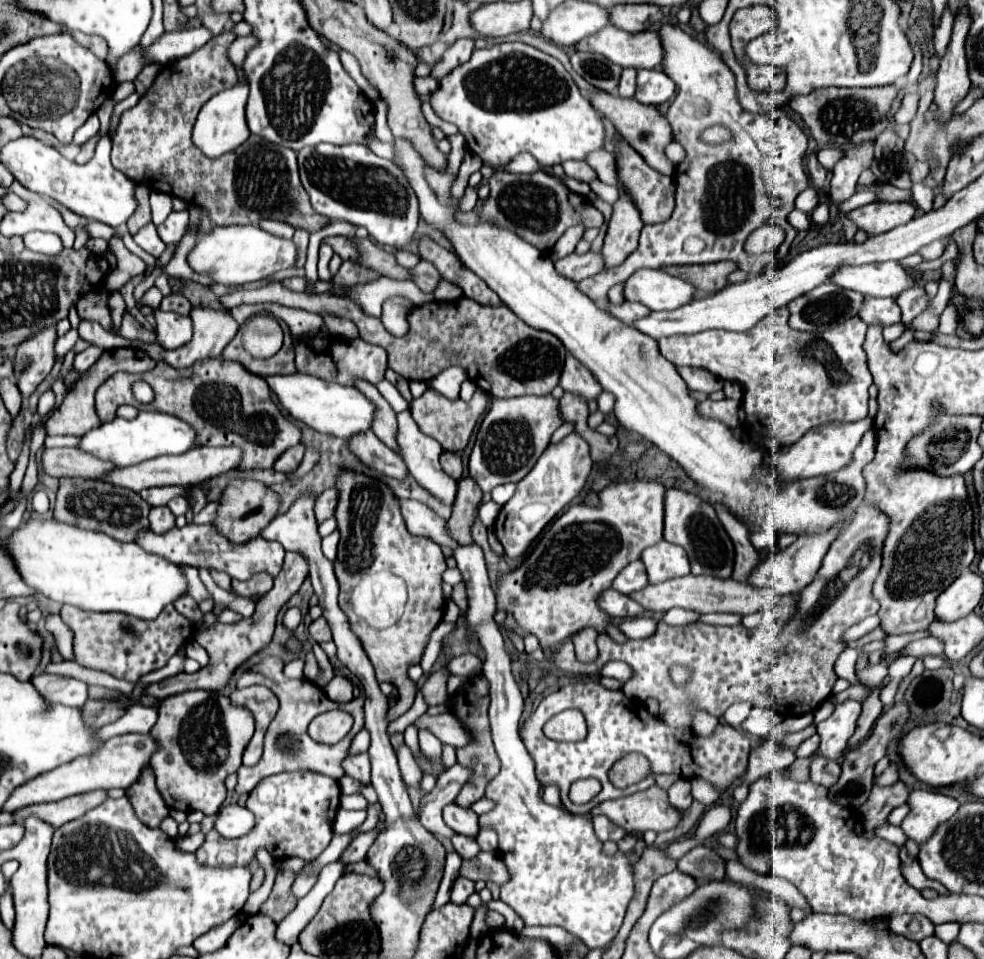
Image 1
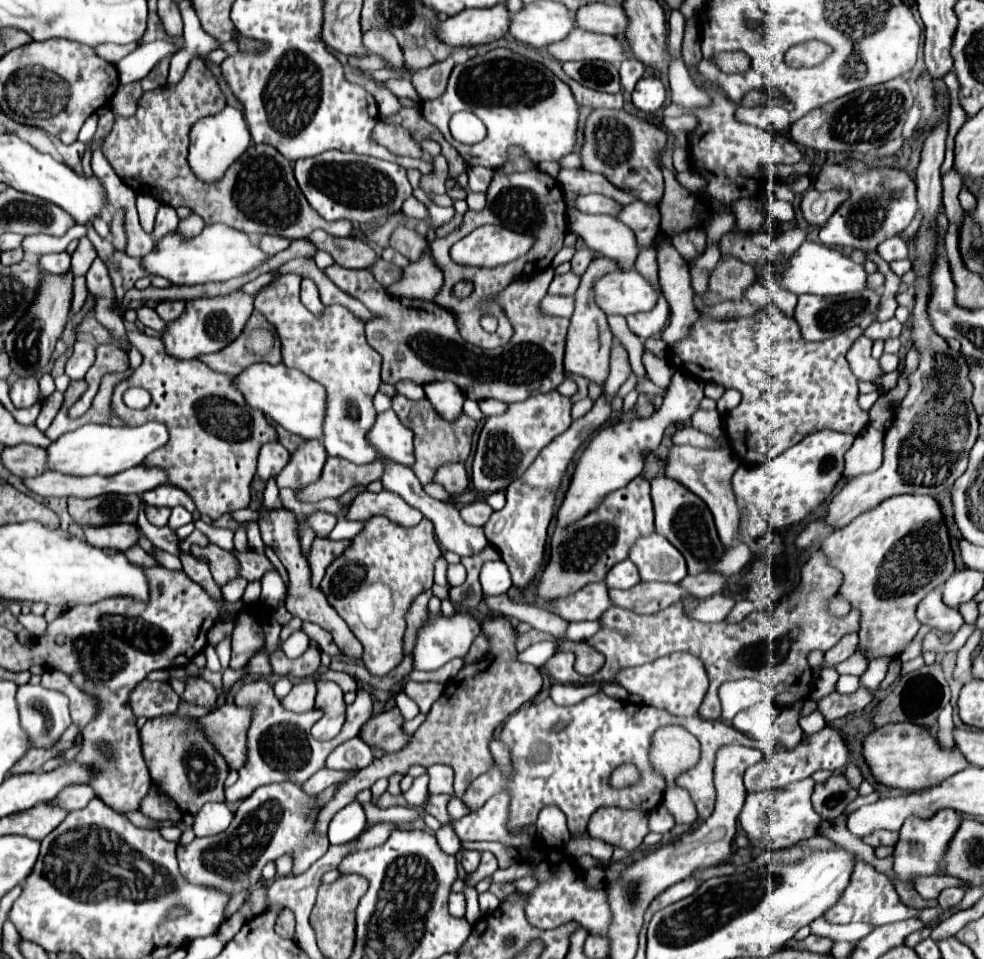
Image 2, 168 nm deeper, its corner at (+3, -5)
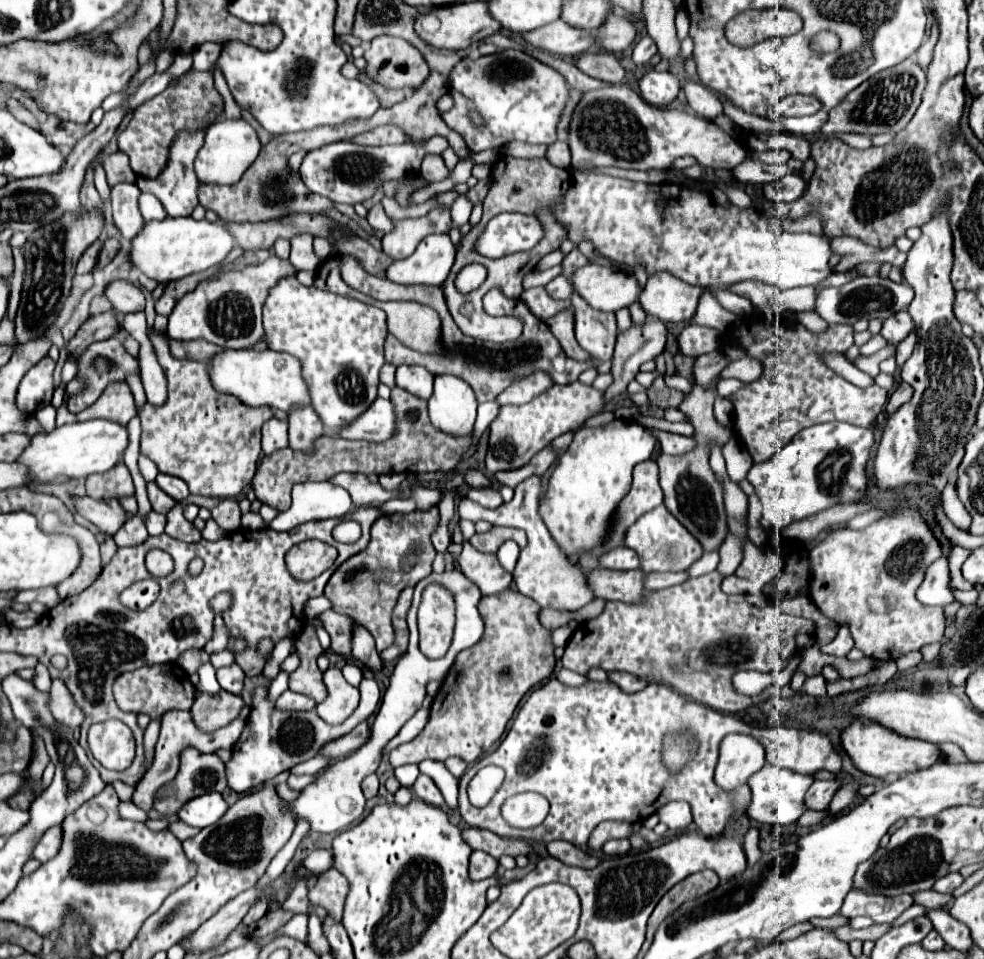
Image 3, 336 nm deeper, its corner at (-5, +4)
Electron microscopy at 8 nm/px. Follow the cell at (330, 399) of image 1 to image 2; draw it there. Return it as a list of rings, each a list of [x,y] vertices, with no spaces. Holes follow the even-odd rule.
[[[256,363],[236,377],[236,387],[244,393],[250,407],[264,411],[290,433],[304,439],[322,439],[326,419],[326,389],[310,377],[302,375],[298,369],[290,369],[286,365]]]

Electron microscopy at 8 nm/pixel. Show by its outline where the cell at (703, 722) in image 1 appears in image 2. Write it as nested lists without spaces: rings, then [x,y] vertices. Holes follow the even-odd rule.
[[[674,653],[654,663],[622,669],[616,673],[614,681],[622,685],[626,691],[640,695],[646,705],[656,709],[666,709],[676,717],[696,717],[702,705],[702,699],[708,691],[708,677],[706,677],[704,665],[690,653]]]

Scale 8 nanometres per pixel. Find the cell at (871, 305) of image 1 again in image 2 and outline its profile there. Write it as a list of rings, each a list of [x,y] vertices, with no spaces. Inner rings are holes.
[[[892,317],[892,319],[888,319],[888,321],[876,321],[876,323],[872,323],[872,325],[864,331],[864,335],[876,341],[876,339],[898,337],[900,331],[902,331],[902,323],[900,323],[896,317]]]

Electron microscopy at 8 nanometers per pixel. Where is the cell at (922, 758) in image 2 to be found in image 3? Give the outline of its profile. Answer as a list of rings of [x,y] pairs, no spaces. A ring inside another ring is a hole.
[[[852,722],[850,726],[846,726],[840,732],[840,746],[860,772],[876,778],[884,778],[886,774],[898,774],[898,776],[908,774],[912,770],[922,770],[926,766],[932,766],[934,762],[940,760],[938,746],[922,740],[902,738],[874,722]]]

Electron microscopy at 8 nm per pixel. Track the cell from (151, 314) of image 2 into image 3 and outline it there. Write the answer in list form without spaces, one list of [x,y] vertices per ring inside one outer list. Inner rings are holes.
[[[114,280],[106,286],[104,294],[108,296],[108,300],[112,302],[114,310],[118,310],[118,314],[130,314],[136,310],[144,310],[144,292],[130,284],[128,280]]]

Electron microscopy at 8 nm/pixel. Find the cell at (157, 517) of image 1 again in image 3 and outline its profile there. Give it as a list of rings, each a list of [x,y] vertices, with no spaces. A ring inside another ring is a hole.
[[[148,482],[148,498],[150,498],[152,510],[156,510],[160,514],[166,514],[176,504],[168,494],[162,494],[162,490],[158,490],[156,482]]]

